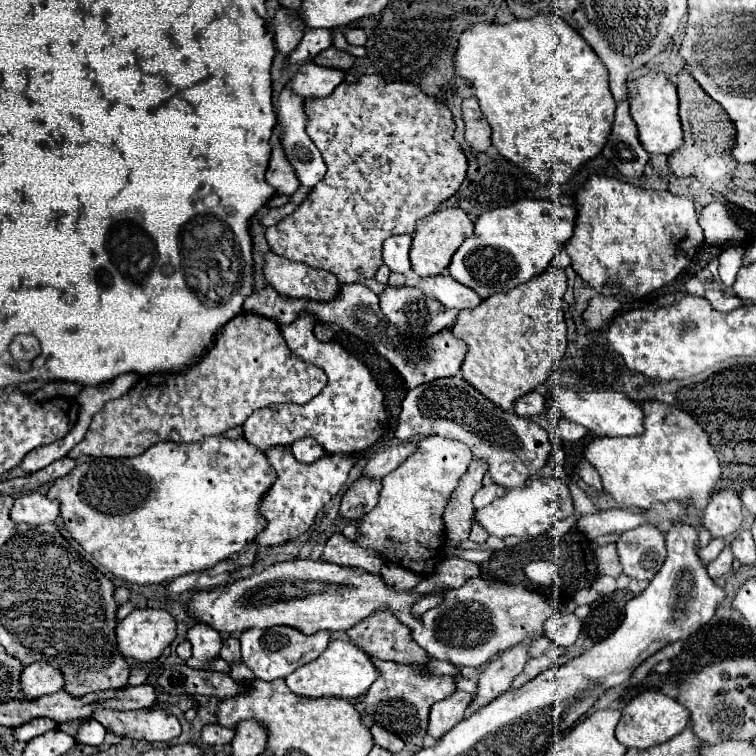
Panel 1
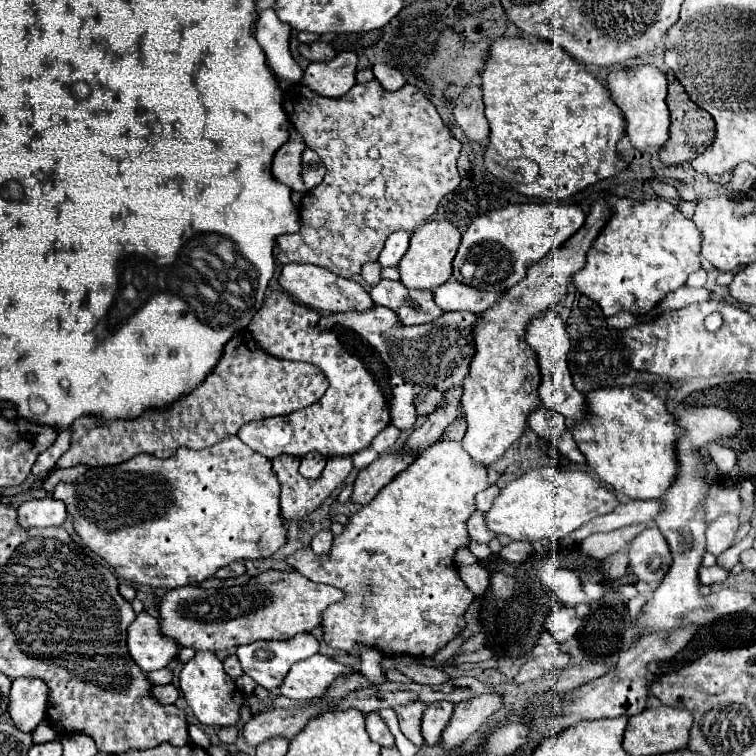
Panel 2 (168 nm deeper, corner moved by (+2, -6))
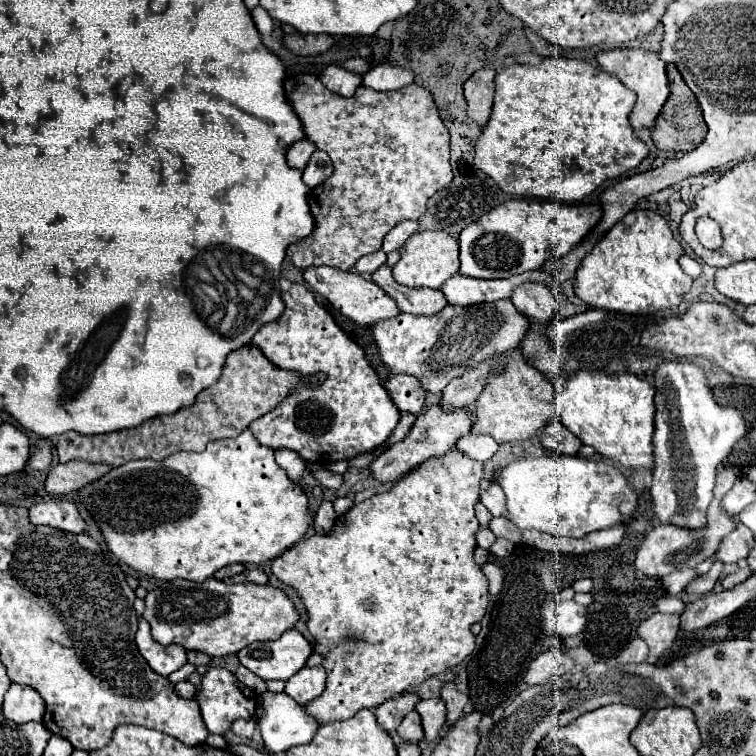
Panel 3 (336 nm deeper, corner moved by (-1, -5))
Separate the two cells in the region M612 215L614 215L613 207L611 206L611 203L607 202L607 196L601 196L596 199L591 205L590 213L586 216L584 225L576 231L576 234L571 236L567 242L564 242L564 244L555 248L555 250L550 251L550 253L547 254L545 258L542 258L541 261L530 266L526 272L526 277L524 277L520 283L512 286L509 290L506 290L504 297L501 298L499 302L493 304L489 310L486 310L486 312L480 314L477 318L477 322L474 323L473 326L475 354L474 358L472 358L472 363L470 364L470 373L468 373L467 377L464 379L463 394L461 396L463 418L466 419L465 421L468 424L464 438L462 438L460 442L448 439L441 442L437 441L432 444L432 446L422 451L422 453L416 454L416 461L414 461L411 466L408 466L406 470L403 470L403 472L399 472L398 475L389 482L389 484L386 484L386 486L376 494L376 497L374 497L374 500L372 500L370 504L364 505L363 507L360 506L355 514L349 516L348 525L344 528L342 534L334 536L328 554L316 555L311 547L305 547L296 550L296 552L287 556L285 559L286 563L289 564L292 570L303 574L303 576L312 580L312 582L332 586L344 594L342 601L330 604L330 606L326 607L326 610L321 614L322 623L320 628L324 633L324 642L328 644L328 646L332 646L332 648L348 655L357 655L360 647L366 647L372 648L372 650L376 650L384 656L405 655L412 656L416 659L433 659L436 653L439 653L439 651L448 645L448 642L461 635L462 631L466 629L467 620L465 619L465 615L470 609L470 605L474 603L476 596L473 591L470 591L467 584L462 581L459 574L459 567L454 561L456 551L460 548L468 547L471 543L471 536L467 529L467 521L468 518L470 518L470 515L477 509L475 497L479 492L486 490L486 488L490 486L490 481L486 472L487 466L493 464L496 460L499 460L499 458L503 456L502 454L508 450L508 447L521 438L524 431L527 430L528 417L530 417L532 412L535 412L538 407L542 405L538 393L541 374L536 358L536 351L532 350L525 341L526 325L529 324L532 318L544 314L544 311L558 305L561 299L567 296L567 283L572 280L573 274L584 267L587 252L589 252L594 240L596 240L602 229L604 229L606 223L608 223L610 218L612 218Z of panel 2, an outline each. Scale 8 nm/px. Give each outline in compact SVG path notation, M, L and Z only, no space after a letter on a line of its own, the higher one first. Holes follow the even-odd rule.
M607 196L596 199L576 234L530 266L526 277L506 290L504 297L480 314L474 323L475 354L461 396L468 428L460 445L479 465L488 466L499 460L508 447L521 438L527 430L528 417L542 405L538 393L541 374L536 351L525 341L526 325L567 296L567 283L584 267L587 252L612 215L613 207L607 202Z
M448 439L441 442L437 441L422 451L422 453L416 454L416 461L414 461L411 466L408 466L406 470L403 470L403 472L399 472L389 484L386 484L386 486L376 494L376 497L374 497L374 500L372 500L370 504L364 505L363 507L360 506L355 514L349 516L348 525L344 528L342 534L334 536L328 554L316 555L311 547L305 547L287 556L285 561L292 570L303 574L303 576L312 580L314 583L332 586L344 594L342 601L330 604L321 614L322 623L320 628L324 633L324 642L328 644L328 646L332 646L332 648L348 655L357 655L360 647L366 647L372 648L372 650L376 650L384 656L405 655L412 656L416 659L433 659L436 653L439 653L439 651L448 645L448 642L461 635L467 625L465 615L470 609L470 605L474 603L476 596L473 591L470 591L467 584L462 581L459 574L459 567L454 561L454 558L458 549L468 547L471 543L471 536L467 529L467 521L470 515L477 509L475 497L479 492L486 490L486 488L490 486L486 468L487 466L479 465L479 462L475 462L475 460L470 457L470 454L462 448L460 442Z

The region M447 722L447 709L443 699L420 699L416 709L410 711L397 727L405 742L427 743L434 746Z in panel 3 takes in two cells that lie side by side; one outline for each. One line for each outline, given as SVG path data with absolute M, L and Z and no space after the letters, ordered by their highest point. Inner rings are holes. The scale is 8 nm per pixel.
M420 699L416 705L416 710L422 720L424 730L424 743L434 746L438 742L440 734L445 729L447 722L447 709L443 699Z
M416 709L410 711L403 721L397 727L397 733L399 737L404 739L405 742L411 742L415 744L424 743L424 730L422 727L422 720Z

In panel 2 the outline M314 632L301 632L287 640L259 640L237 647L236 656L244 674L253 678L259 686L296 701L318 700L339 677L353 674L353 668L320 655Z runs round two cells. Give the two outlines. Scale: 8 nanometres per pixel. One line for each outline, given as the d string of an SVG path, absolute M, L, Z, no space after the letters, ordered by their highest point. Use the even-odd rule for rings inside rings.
M301 632L287 640L259 640L239 646L235 655L238 657L244 674L253 678L259 686L267 690L278 691L293 664L307 660L319 652L318 643L314 632Z
M319 653L290 667L278 694L296 701L318 700L339 677L354 673L353 668Z

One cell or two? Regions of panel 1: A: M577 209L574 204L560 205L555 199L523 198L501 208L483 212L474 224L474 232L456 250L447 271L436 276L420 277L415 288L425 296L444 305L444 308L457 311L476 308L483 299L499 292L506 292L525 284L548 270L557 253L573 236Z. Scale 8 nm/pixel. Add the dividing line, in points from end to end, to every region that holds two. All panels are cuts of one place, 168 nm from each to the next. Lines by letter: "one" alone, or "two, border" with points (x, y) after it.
A: two, border (446, 272), (457, 281), (472, 289), (482, 299)

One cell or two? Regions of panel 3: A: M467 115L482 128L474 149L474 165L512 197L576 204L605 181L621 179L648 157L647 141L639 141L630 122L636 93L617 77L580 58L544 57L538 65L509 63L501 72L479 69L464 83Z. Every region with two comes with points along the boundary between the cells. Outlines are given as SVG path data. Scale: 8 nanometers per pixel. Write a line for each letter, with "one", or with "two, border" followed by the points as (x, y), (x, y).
A: two, border (496, 73), (493, 78), (494, 93), (490, 117), (482, 128)

